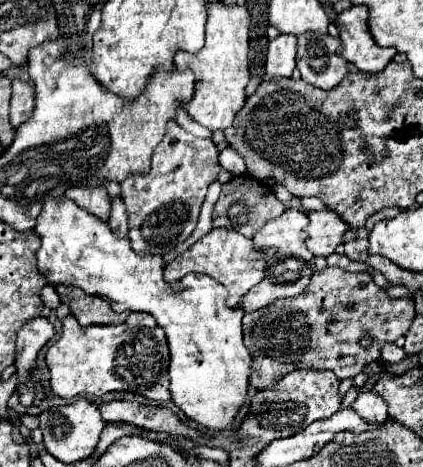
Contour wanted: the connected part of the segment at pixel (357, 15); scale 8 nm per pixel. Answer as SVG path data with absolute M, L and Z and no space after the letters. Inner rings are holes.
M352 5L350 9L338 13L336 27L340 29L342 41L340 55L364 73L384 71L396 55L396 49L384 49L372 41L372 33L368 29L368 7L364 5Z

